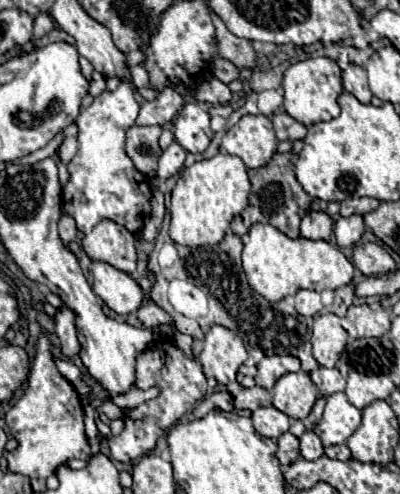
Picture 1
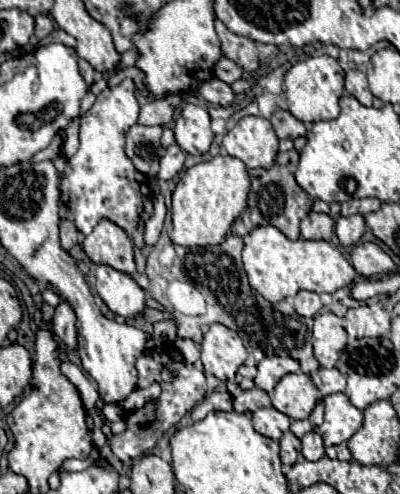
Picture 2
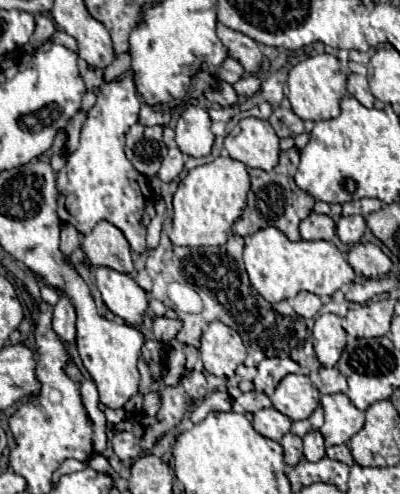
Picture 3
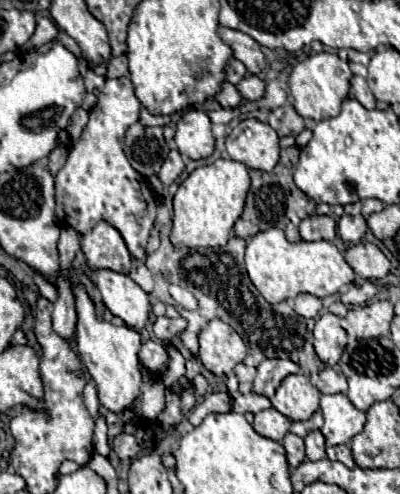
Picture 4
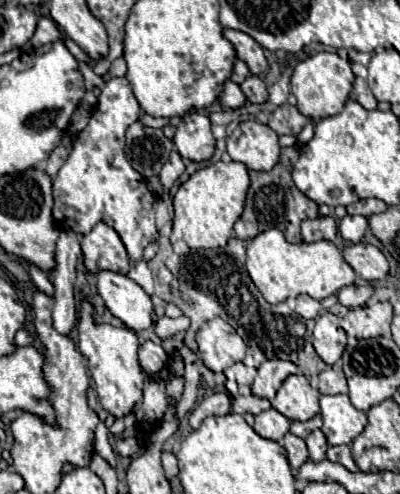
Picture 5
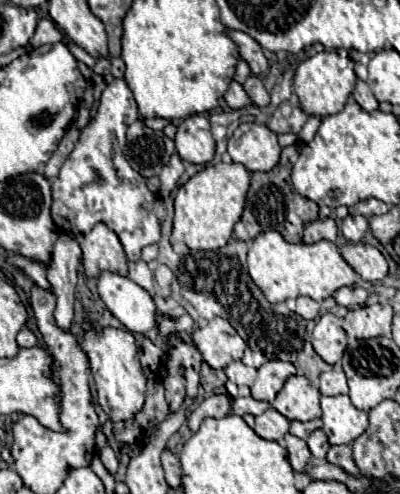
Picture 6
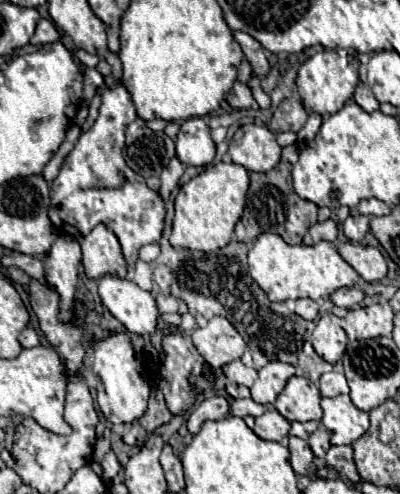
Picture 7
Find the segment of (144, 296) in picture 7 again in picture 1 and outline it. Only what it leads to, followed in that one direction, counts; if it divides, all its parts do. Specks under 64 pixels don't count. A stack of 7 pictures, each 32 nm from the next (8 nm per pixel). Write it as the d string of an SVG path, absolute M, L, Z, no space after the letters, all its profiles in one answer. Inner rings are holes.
M94 262L92 276L94 292L106 302L110 310L120 316L128 316L140 310L144 302L144 290L126 272L120 272L106 262Z

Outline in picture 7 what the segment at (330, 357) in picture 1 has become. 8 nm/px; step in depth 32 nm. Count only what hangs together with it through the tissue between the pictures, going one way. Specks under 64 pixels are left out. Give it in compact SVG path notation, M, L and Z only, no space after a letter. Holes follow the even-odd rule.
M326 314L316 322L312 346L326 362L334 364L346 350L346 332L338 324L334 324L330 316L332 314Z

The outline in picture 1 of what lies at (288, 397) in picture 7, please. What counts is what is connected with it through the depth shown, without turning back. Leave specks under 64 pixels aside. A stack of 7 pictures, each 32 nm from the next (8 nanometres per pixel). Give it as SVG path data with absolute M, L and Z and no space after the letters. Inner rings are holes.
M304 372L284 374L272 390L272 406L296 420L308 416L318 398L318 388Z

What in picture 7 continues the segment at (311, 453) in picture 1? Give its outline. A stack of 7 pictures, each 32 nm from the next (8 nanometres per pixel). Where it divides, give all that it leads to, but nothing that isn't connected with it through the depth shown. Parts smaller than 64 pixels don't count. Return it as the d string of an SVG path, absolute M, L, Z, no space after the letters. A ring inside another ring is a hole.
M318 426L318 430L310 434L308 444L310 444L310 448L312 448L314 456L316 456L318 460L322 460L322 458L326 456L328 448L332 446L332 444L330 444L330 434L328 434L328 430L326 430L324 426Z

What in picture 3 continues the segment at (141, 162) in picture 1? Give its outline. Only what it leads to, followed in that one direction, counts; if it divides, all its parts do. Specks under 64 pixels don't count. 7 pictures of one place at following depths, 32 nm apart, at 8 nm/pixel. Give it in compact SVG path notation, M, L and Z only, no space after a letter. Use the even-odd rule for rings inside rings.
M134 124L126 132L126 158L144 176L156 176L168 146L162 140L162 126L142 126Z

